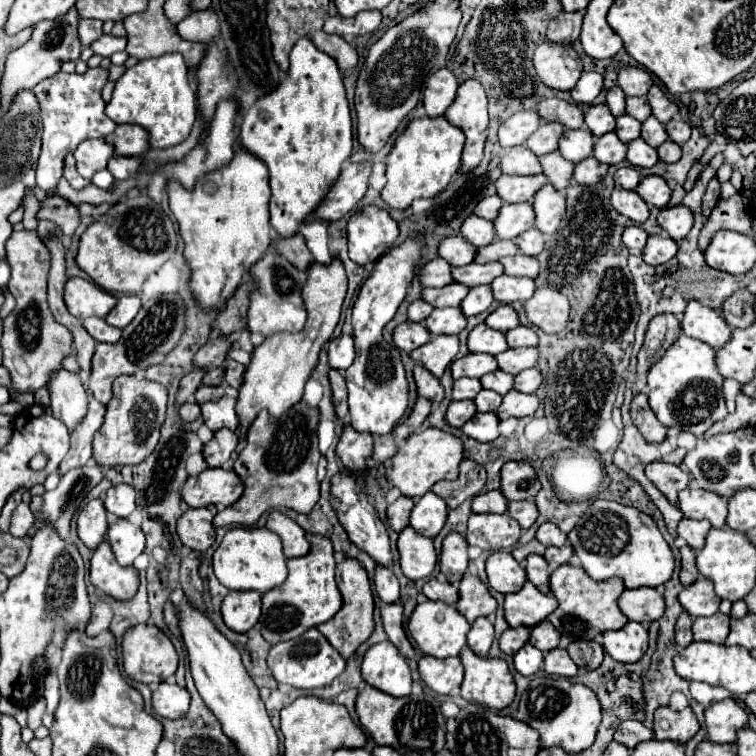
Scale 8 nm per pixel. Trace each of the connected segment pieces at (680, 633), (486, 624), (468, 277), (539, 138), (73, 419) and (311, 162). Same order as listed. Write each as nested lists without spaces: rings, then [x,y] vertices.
[[[683,610],[681,612],[681,616],[677,618],[677,624],[675,624],[675,642],[679,644],[679,646],[689,646],[691,642],[693,642],[693,632],[691,632],[691,624],[693,624],[693,620],[691,620],[691,616]]]
[[[477,618],[467,634],[467,646],[479,656],[487,656],[491,642],[493,642],[493,624],[487,618]]]
[[[489,262],[489,264],[467,264],[463,268],[453,268],[455,282],[463,282],[465,286],[479,286],[479,284],[489,284],[497,276],[503,276],[505,270],[499,262]]]
[[[543,122],[539,130],[535,130],[535,134],[531,134],[531,138],[527,140],[527,148],[537,156],[549,154],[559,148],[559,138],[563,132],[565,126],[561,122]]]
[[[65,368],[55,370],[51,372],[47,390],[51,394],[51,410],[55,418],[63,420],[65,426],[73,430],[87,414],[87,392],[81,382],[81,374]]]
[[[301,38],[291,54],[291,66],[287,78],[281,82],[275,94],[267,94],[267,98],[259,98],[253,108],[243,116],[239,142],[241,148],[259,158],[269,168],[269,182],[271,182],[271,226],[275,228],[279,238],[289,238],[299,232],[299,226],[305,222],[309,214],[327,198],[329,190],[339,178],[341,164],[349,158],[353,148],[353,132],[351,132],[351,116],[349,104],[345,98],[343,78],[335,60],[327,54],[317,50],[309,38]]]

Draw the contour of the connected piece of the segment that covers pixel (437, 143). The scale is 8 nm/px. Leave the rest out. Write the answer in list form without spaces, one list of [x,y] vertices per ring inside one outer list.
[[[443,116],[411,120],[405,134],[395,142],[387,156],[387,184],[381,190],[385,204],[395,210],[407,210],[413,200],[433,198],[439,194],[461,166],[463,144],[463,132],[451,126]]]

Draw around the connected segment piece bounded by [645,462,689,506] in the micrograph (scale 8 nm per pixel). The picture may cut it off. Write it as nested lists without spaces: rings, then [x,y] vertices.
[[[651,462],[645,468],[647,478],[665,494],[665,498],[677,506],[677,494],[687,488],[689,484],[689,474],[675,466],[675,464],[665,464],[665,462]]]

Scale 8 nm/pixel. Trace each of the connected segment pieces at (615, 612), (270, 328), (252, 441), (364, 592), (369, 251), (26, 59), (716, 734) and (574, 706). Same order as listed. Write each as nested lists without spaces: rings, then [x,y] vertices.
[[[563,564],[551,574],[551,592],[557,598],[559,606],[555,612],[549,614],[549,622],[557,628],[561,636],[567,636],[569,640],[593,640],[605,630],[619,630],[629,620],[619,610],[619,596],[623,594],[625,586],[619,578],[611,578],[605,582],[595,582],[587,576],[587,572],[581,566]]]
[[[267,252],[263,260],[259,260],[253,270],[253,278],[259,282],[259,288],[251,294],[249,306],[249,332],[259,332],[263,338],[269,338],[277,332],[301,332],[307,320],[307,310],[301,298],[301,290],[305,284],[305,274],[299,274],[295,266],[291,266],[283,256],[277,258],[275,254]]]
[[[303,400],[291,406],[283,416],[273,418],[263,410],[247,432],[247,446],[239,452],[233,470],[243,478],[245,492],[241,500],[227,506],[215,516],[215,526],[245,524],[253,526],[269,508],[287,506],[295,512],[307,512],[319,500],[317,462],[321,458],[317,446],[319,408],[307,406]]]
[[[343,558],[337,564],[337,586],[343,596],[343,606],[341,610],[327,622],[319,624],[317,628],[325,634],[325,638],[339,650],[343,658],[349,658],[373,632],[373,592],[371,592],[371,582],[367,576],[367,570],[361,566],[359,560],[355,558]]]
[[[367,206],[357,210],[347,224],[349,234],[349,258],[365,266],[379,260],[397,240],[397,222],[387,214],[387,210]]]
[[[71,8],[67,14],[59,16],[57,20],[49,22],[43,20],[39,22],[39,26],[33,28],[31,38],[17,50],[13,50],[7,58],[5,64],[5,74],[1,80],[1,108],[7,110],[11,98],[23,90],[23,88],[33,88],[35,84],[39,84],[43,78],[57,74],[63,62],[69,60],[77,60],[79,58],[79,36],[77,36],[77,26],[79,26],[79,14],[75,8]]]
[[[725,698],[721,702],[711,704],[705,710],[709,740],[717,744],[735,742],[735,734],[739,728],[747,726],[747,712],[735,702],[735,698]]]
[[[545,676],[531,680],[521,696],[517,718],[539,732],[541,748],[559,746],[565,752],[581,752],[595,742],[601,724],[601,704],[591,688],[573,684],[563,676]]]

